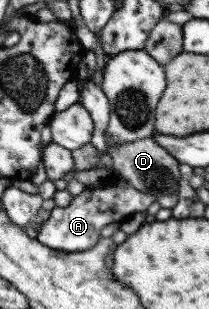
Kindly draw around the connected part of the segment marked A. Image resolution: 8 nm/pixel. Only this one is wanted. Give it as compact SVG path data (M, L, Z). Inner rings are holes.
M114 180L97 186L85 187L79 195L74 196L67 207L55 207L50 219L42 222L41 230L36 237L45 247L77 253L92 249L100 239L100 230L109 224L121 223L135 213L147 212L157 199L155 195L138 191L128 180Z

